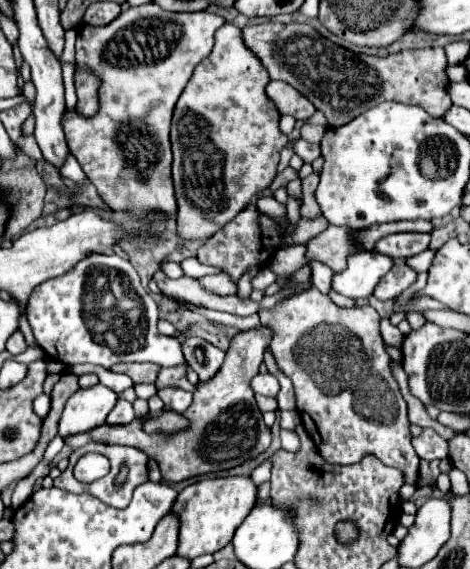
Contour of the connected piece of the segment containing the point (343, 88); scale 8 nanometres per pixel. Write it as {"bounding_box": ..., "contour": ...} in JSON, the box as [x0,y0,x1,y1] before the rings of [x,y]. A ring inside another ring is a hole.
{"bounding_box":[243,23,451,127],"contour":[[[261,23],[261,25],[249,25],[243,29],[245,45],[261,57],[263,67],[267,69],[271,79],[279,79],[295,87],[301,95],[305,95],[315,109],[323,111],[327,117],[329,127],[341,127],[349,121],[353,121],[357,115],[369,111],[371,107],[383,103],[383,101],[399,101],[399,103],[413,103],[419,107],[425,107],[429,115],[433,117],[445,117],[445,113],[451,109],[451,97],[447,93],[447,57],[443,47],[431,47],[431,49],[409,49],[401,51],[397,55],[389,57],[371,57],[371,55],[357,55],[351,53],[327,39],[323,39],[317,31],[313,31],[305,23]]]}

